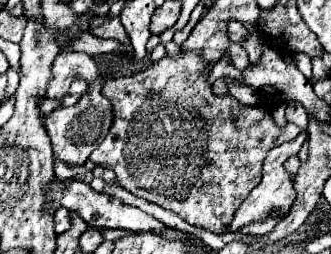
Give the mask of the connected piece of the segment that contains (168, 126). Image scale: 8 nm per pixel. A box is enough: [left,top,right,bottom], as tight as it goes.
[89,53,301,235]

